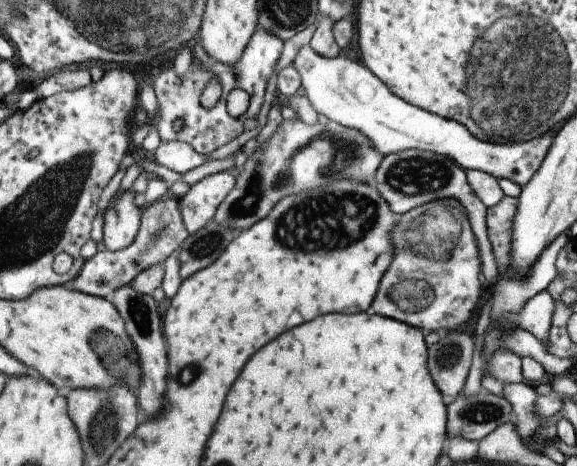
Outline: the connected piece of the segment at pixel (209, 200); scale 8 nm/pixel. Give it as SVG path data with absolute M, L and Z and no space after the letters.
M226 170L194 184L190 192L184 198L180 198L184 222L190 230L190 236L198 234L210 222L216 220L220 206L236 190L236 186L238 186L238 178L232 174L232 170Z

